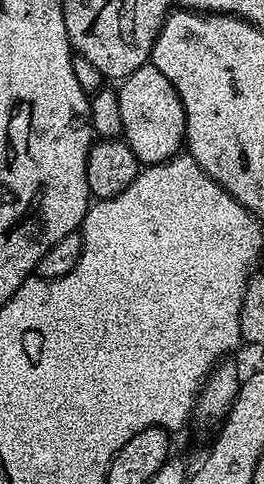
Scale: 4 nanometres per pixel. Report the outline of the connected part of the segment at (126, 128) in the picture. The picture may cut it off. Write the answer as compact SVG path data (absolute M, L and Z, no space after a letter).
M149 62L138 70L134 70L134 74L125 76L118 91L120 93L118 106L122 110L122 138L130 146L130 150L134 150L136 159L140 161L141 165L161 164L163 160L169 160L170 157L177 155L186 140L184 131L186 118L180 95L178 90L174 90L170 78L166 78L166 74L162 74L162 70L158 70Z

